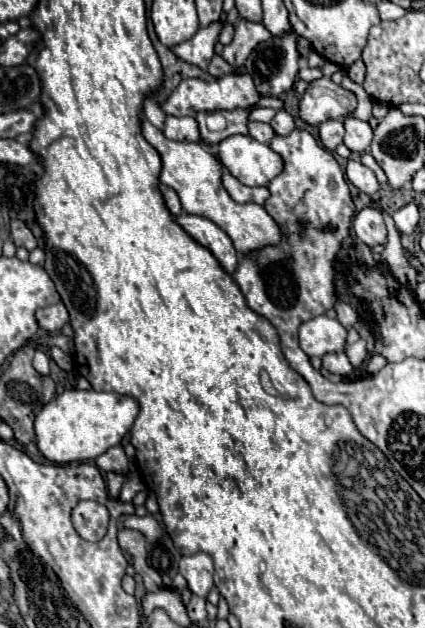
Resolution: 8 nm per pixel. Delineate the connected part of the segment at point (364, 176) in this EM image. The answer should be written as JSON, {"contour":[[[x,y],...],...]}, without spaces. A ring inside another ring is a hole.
{"contour":[[[350,159],[350,161],[348,161],[348,165],[346,165],[346,177],[348,177],[348,181],[350,181],[354,187],[358,187],[360,191],[364,191],[364,193],[368,193],[368,195],[374,195],[374,193],[380,189],[374,171],[368,169],[368,167],[364,167],[364,165],[362,165],[360,161],[356,161],[356,159]]]}

